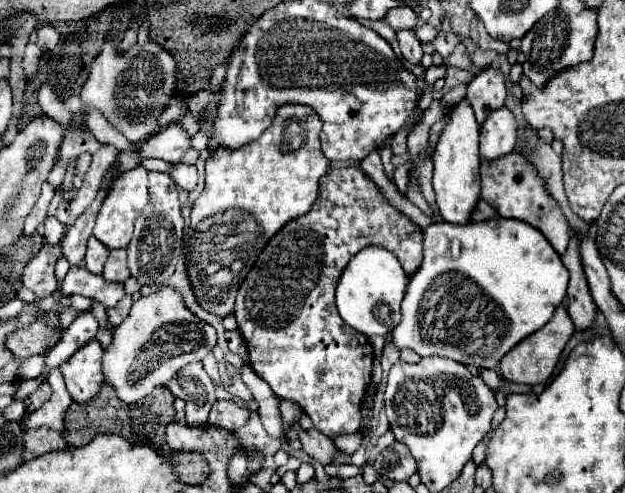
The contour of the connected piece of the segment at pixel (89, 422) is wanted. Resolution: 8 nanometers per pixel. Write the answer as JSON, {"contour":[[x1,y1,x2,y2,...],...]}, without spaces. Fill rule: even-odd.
{"contour":[[104,385,100,389,100,393,88,401,88,403,72,403,64,415,64,431,62,437,68,445,72,447,82,447,86,443,90,443,96,435,104,435,104,433,112,433,112,435,120,435,124,439,128,439,130,443,146,443,152,445,154,449,162,451,164,455,170,455,172,451,166,445,166,437,164,437,164,429,168,423,172,423,174,419,174,395,168,391,168,387,156,387,152,395,148,395,146,399,140,399,138,403,126,405,122,403,114,389,110,385]]}

